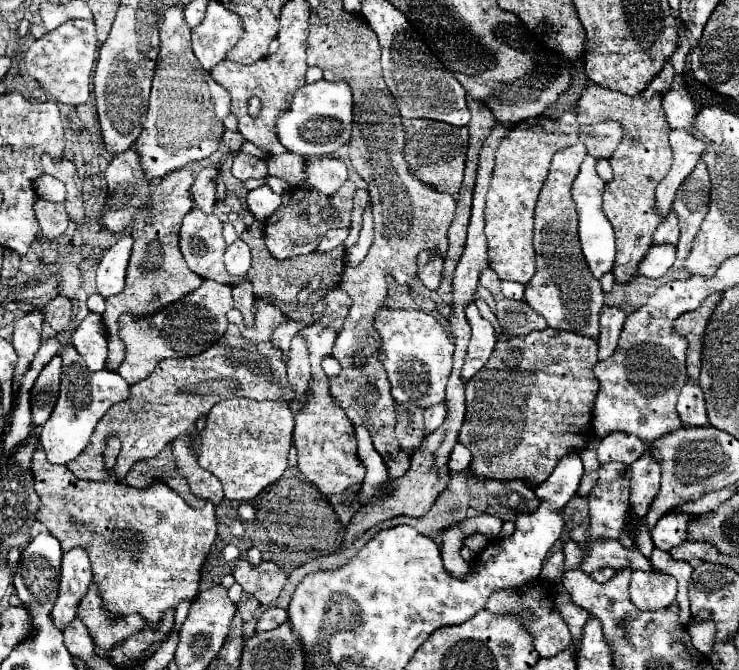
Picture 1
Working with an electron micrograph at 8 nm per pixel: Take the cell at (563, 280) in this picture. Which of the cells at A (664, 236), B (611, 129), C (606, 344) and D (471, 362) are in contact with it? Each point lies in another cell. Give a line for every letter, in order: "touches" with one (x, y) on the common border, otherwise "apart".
A: apart
B: touches (584, 144)
C: touches (598, 322)
D: apart

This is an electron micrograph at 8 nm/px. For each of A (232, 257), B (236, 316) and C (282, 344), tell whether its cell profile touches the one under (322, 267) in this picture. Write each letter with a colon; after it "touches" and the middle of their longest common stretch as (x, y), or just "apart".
A: touches (250, 254)
B: touches (275, 303)
C: touches (298, 320)

